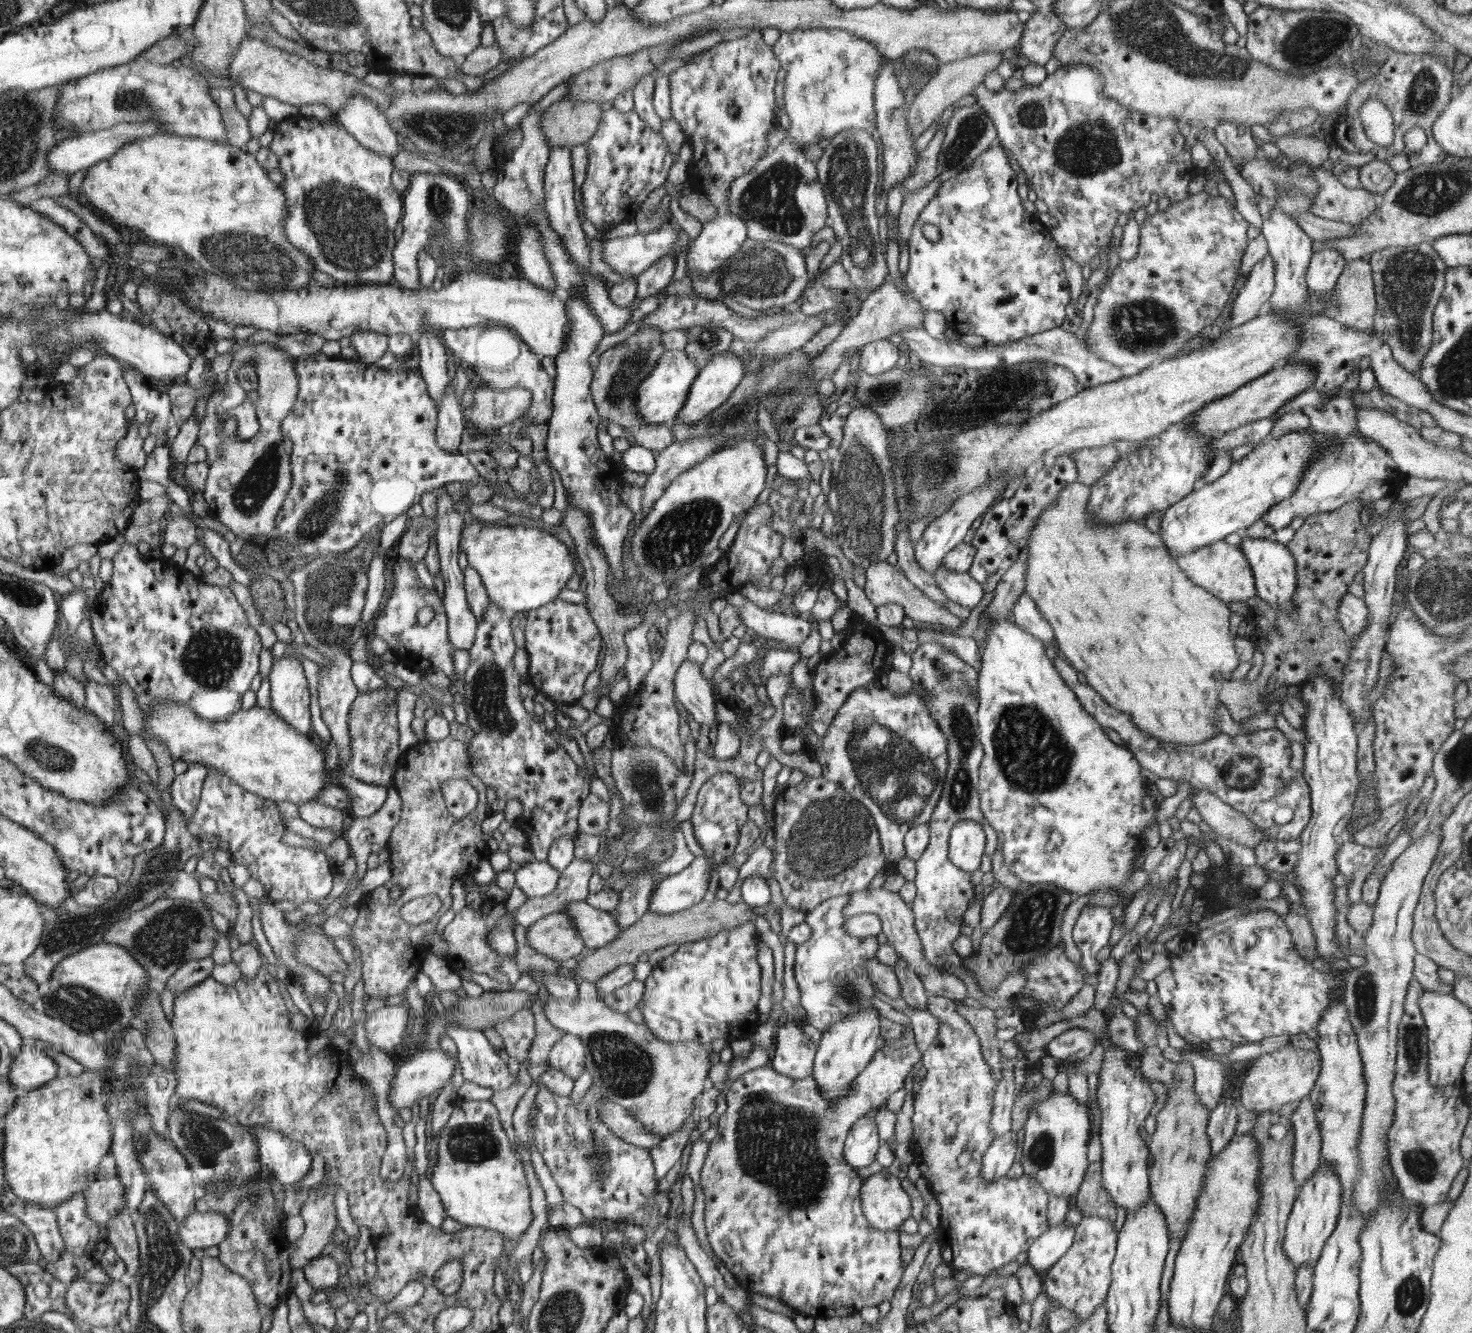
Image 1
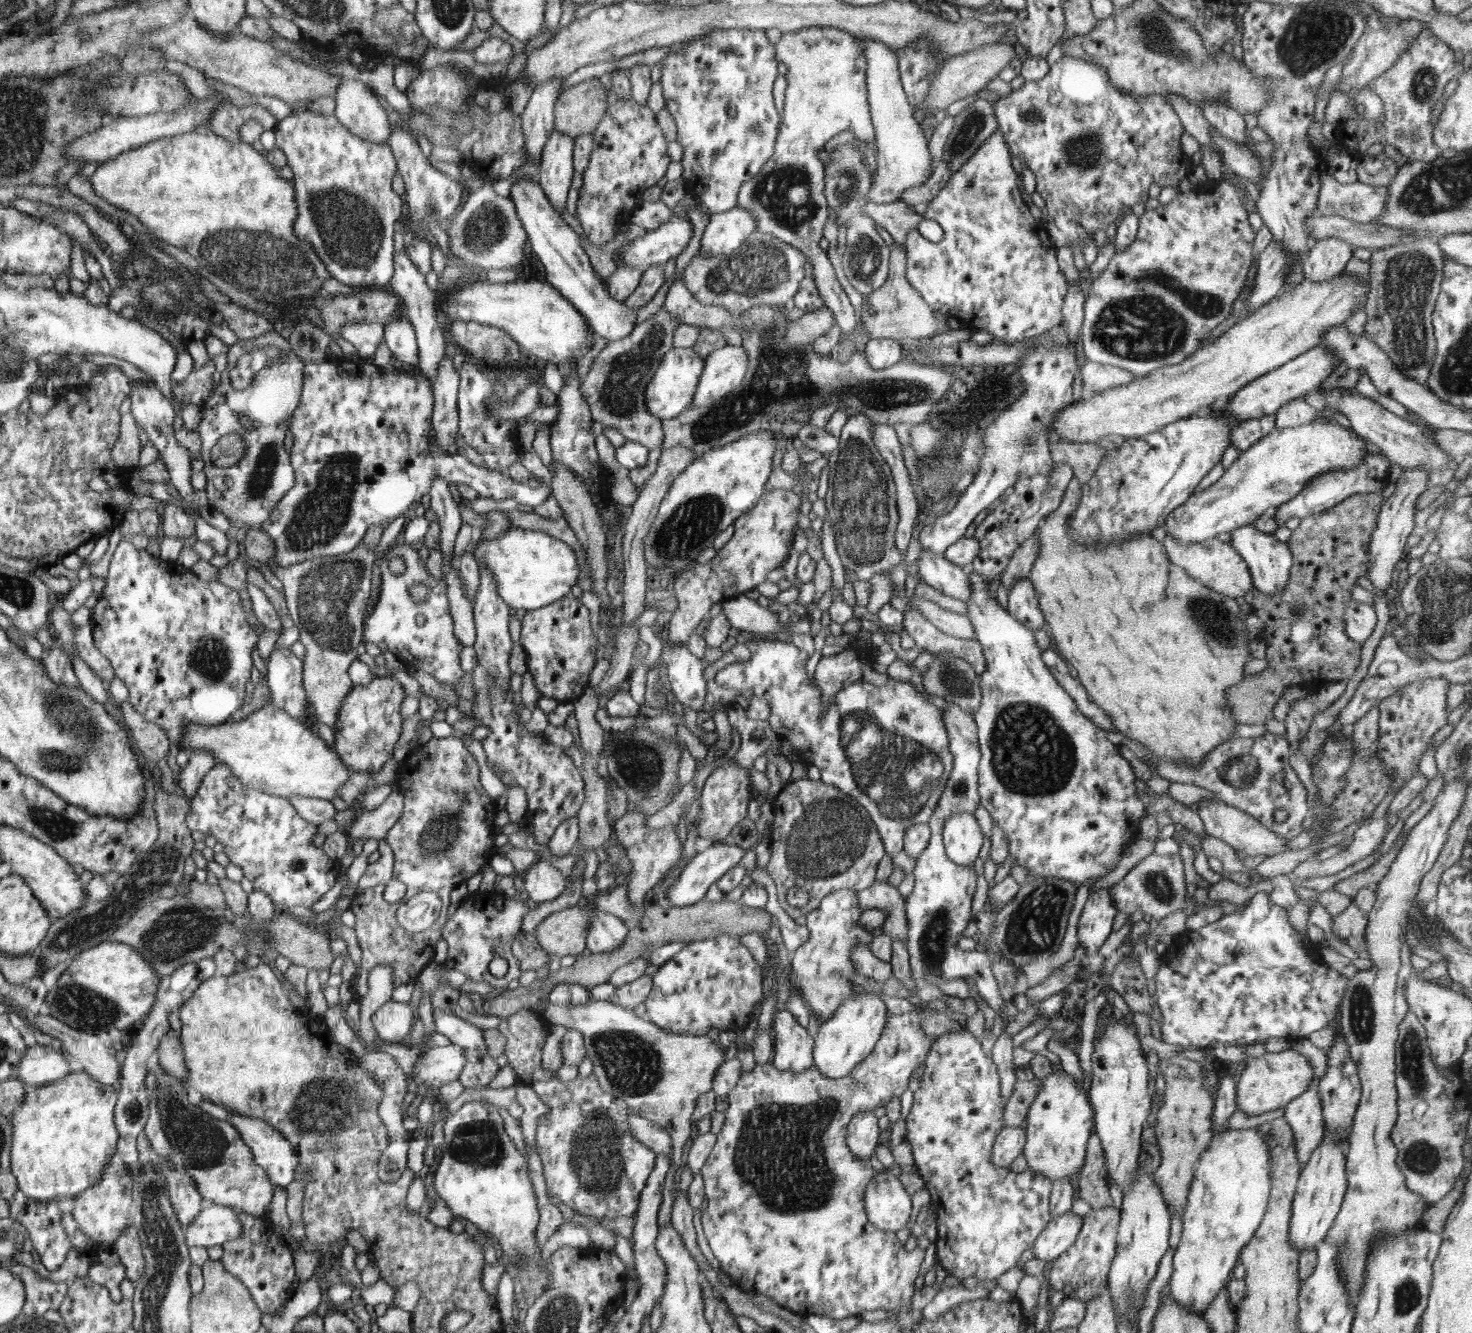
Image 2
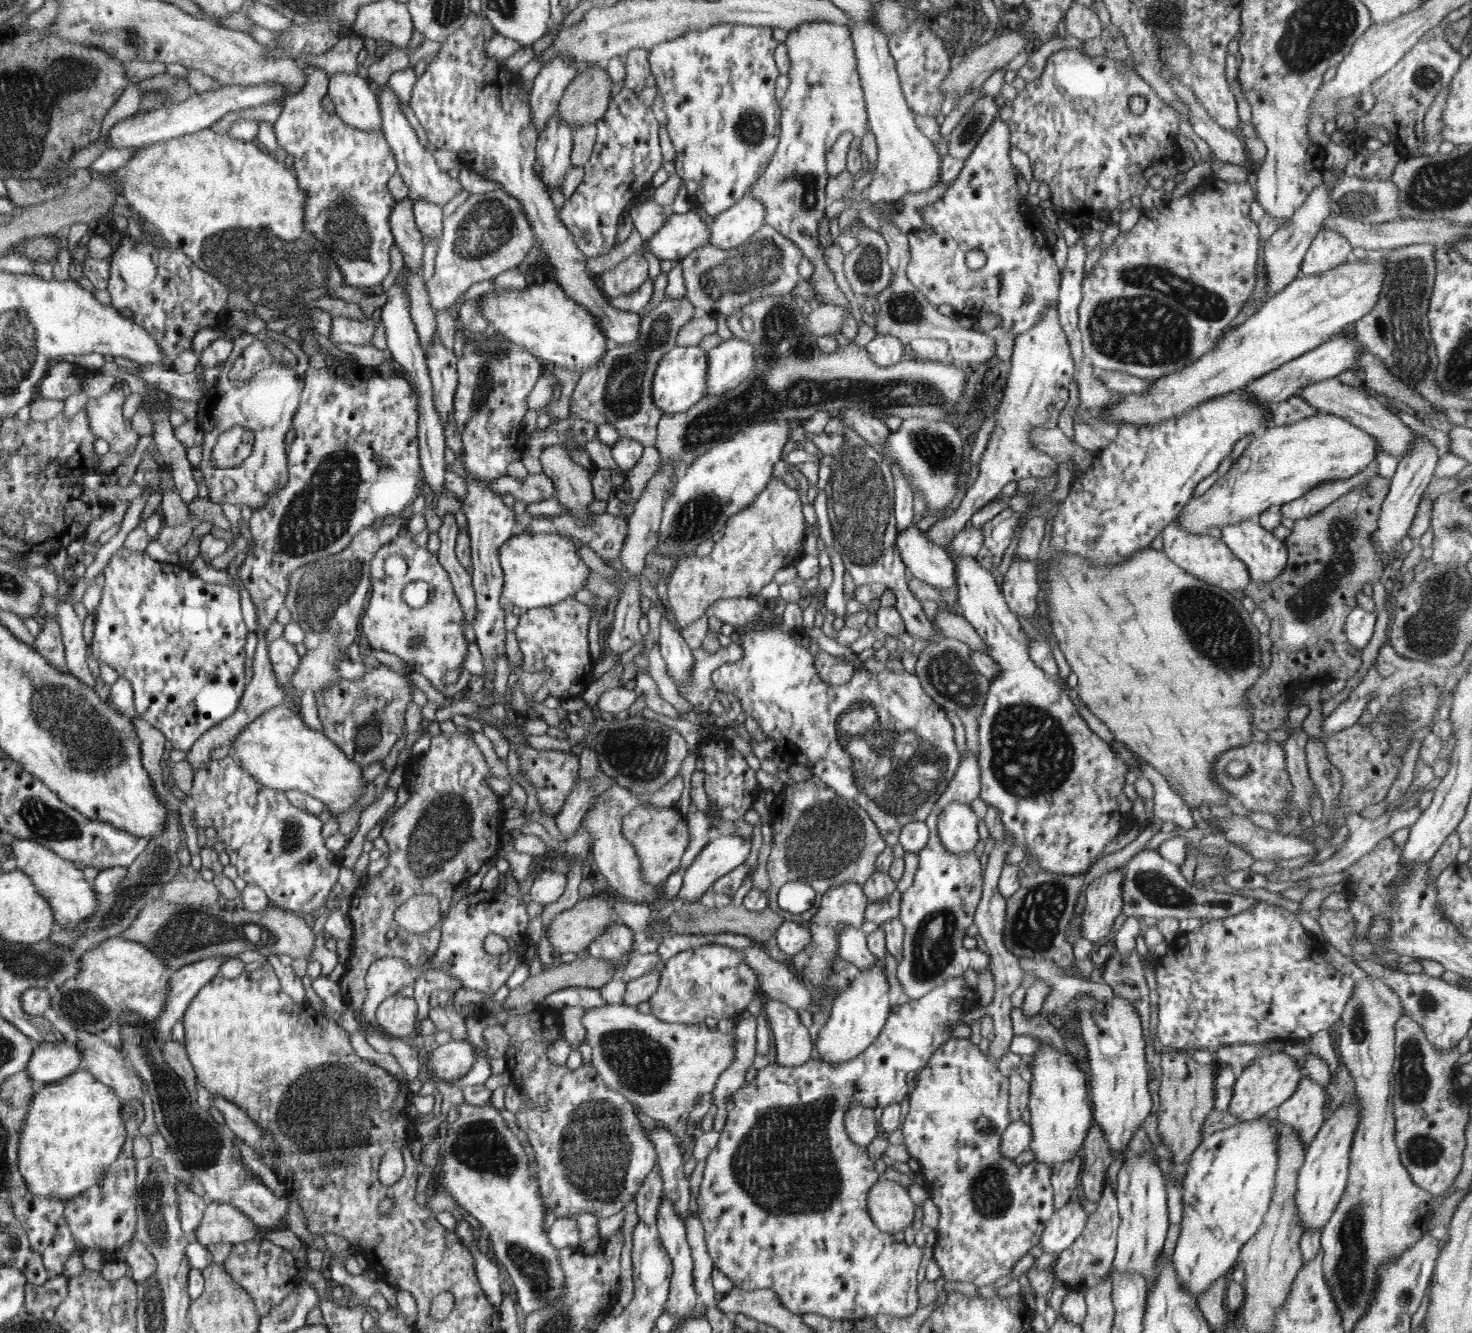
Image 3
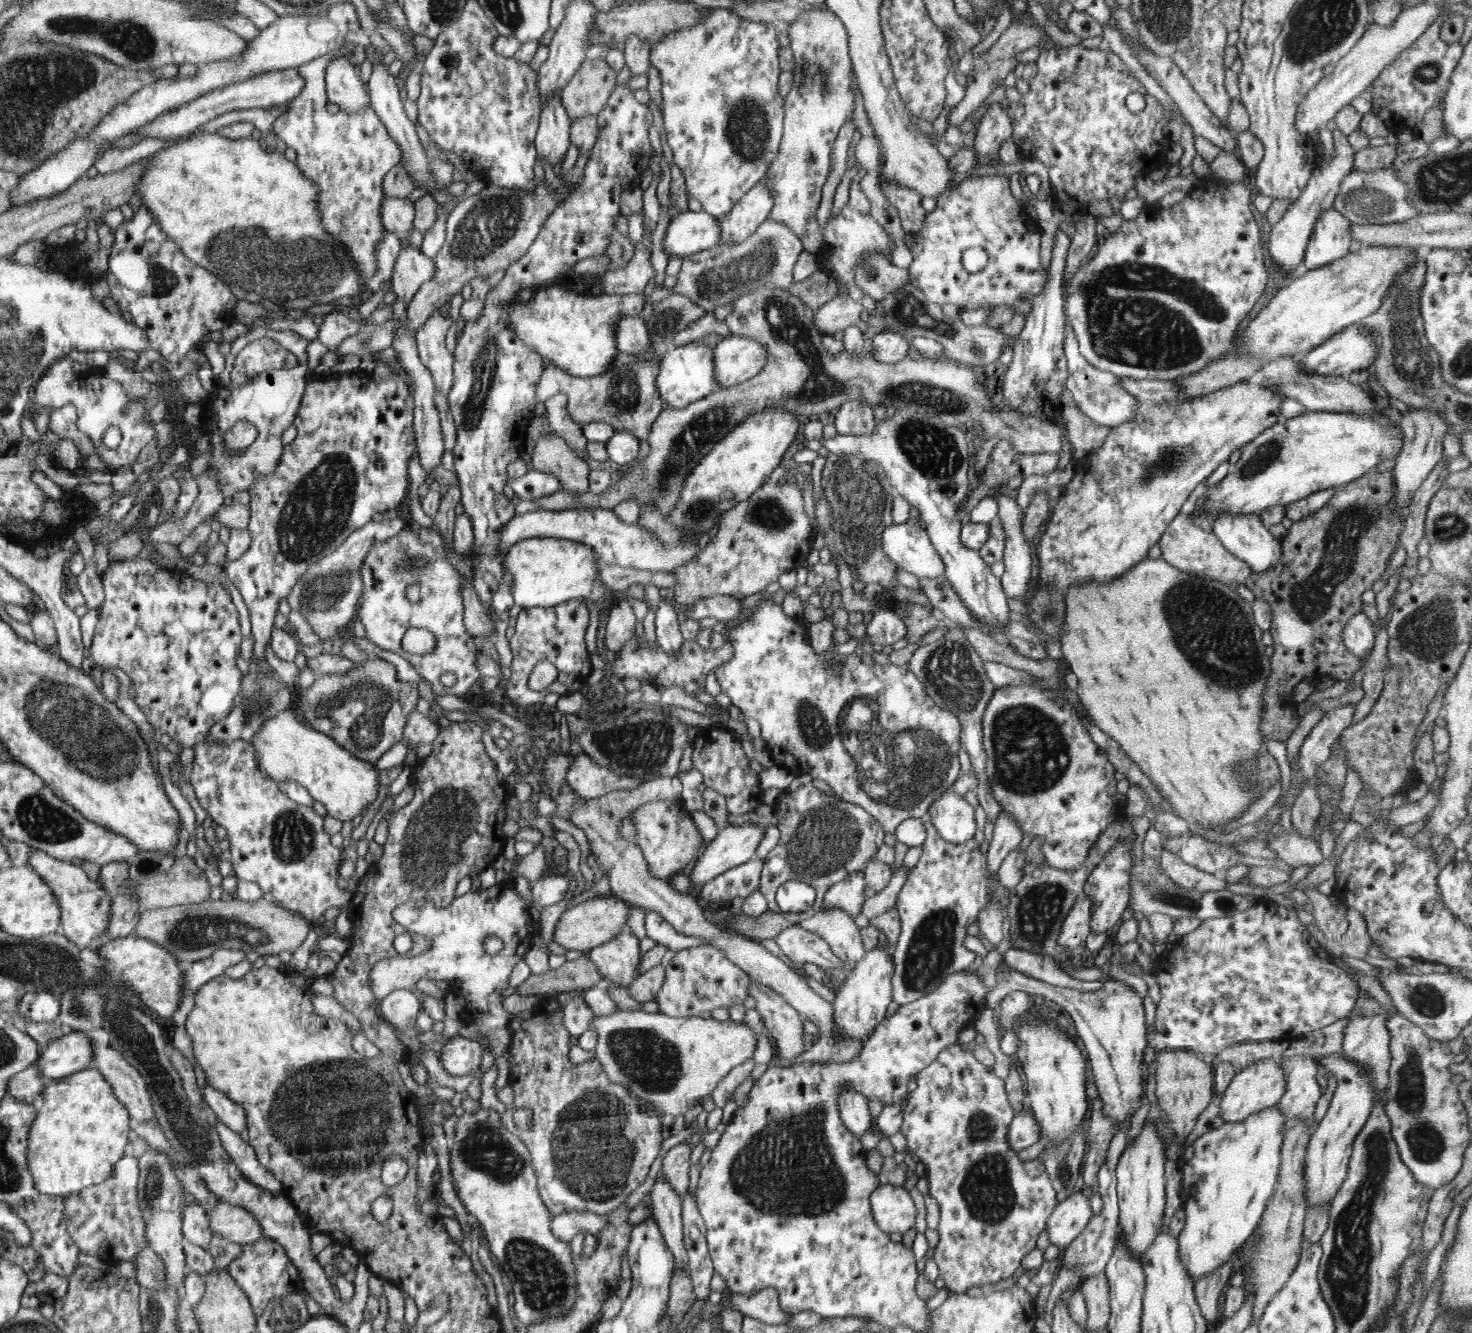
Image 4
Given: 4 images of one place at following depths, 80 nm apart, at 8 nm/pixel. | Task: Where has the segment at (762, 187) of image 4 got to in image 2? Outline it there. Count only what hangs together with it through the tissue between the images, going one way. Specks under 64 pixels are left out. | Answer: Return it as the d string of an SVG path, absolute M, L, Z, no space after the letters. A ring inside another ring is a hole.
M736 206L726 212L711 214L702 236L700 253L703 258L718 261L740 249L756 230L757 220L753 212L745 208Z

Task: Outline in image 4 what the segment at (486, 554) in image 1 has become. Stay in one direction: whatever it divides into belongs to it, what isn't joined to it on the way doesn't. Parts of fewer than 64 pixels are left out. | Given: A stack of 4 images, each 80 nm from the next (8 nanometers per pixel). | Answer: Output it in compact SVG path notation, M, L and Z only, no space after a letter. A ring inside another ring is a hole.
M537 536L513 544L507 552L504 568L513 576L510 594L514 604L522 609L549 608L570 598L582 598L584 602L606 601L613 606L618 601L608 596L607 588L598 578L596 553L587 544L548 536Z

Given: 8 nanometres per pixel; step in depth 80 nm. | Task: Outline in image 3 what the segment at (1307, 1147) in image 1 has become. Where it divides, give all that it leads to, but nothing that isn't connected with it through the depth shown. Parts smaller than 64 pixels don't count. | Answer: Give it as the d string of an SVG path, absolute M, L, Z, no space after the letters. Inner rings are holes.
M1304 1068L1303 1072L1304 1078L1297 1084L1294 1094L1278 1105L1277 1118L1297 1130L1306 1148L1326 1119L1323 1104L1327 1094L1324 1087L1312 1080Z

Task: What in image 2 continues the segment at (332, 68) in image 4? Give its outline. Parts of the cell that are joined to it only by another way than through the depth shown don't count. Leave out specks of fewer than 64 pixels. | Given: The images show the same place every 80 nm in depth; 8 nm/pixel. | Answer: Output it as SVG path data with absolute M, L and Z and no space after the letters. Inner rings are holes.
M345 79L337 88L335 116L363 139L389 144L391 114L377 94L362 81Z

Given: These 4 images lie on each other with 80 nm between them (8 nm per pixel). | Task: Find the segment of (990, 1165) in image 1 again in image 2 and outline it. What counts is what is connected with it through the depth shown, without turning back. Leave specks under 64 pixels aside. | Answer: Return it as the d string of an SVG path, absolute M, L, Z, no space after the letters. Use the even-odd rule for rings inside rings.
M1004 1126L997 1134L992 1147L991 1161L994 1166L1009 1168L1011 1162L1023 1152L1027 1134L1022 1127Z

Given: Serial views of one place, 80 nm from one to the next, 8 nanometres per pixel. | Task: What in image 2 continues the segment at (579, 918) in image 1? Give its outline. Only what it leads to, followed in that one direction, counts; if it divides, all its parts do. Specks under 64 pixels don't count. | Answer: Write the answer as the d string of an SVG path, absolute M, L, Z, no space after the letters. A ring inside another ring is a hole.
M595 909L594 919L589 924L588 951L591 953L613 951L625 943L626 936L628 935L629 925L621 917Z

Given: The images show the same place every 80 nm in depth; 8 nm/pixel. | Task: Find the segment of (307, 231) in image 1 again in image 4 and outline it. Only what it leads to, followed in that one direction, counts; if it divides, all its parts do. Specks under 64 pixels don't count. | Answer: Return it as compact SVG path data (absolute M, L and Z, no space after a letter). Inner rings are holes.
M341 45L338 48L334 48L334 50L330 50L328 54L324 54L324 56L320 56L320 58L316 58L316 60L303 64L298 68L301 75L305 77L305 88L300 95L288 103L289 107L286 109L286 113L274 121L273 131L280 136L280 138L282 138L288 147L296 150L297 159L295 163L301 168L301 171L305 173L306 178L310 178L310 180L313 180L317 184L320 192L319 211L321 212L322 228L325 228L333 236L334 240L342 244L343 249L355 260L355 263L357 264L357 271L362 276L363 284L366 285L367 282L377 274L378 270L380 270L380 268L377 268L377 244L381 243L381 240L385 238L385 227L384 223L382 223L382 206L384 206L385 200L383 178L386 176L387 172L390 172L390 170L394 168L394 166L397 164L402 164L403 154L397 141L390 136L389 129L385 127L385 124L381 122L380 118L377 116L377 113L372 108L368 108L368 110L364 110L364 112L358 112L358 114L354 114L354 116L348 116L346 112L342 111L330 112L329 91L325 85L325 70L333 58L347 58L347 54L344 56L344 51L346 51L346 48L344 45Z

